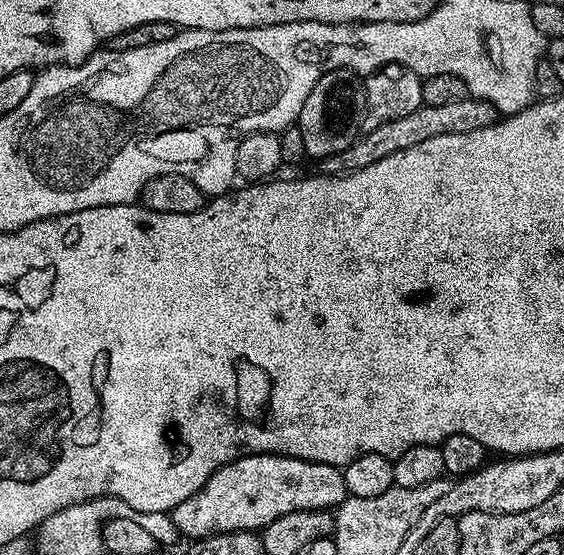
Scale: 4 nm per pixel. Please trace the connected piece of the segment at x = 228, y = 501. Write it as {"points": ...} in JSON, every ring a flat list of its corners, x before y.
{"points":[[254,453,214,471,198,492,178,503,170,514,181,538,203,539,215,533,259,531,274,523,278,515,290,515,290,511,332,511,347,496,344,474,335,465,280,457,276,453]]}

